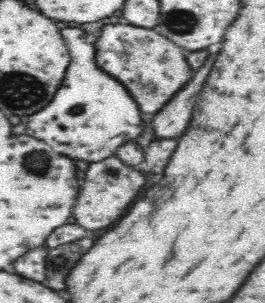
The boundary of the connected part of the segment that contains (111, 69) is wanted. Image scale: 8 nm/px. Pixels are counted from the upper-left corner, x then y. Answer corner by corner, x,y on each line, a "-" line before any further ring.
108,24
102,27
100,37
95,41
96,61
112,76
122,80
132,96
146,114
160,112
194,76
192,68
184,58
184,50
168,38
156,34
155,30
130,24

